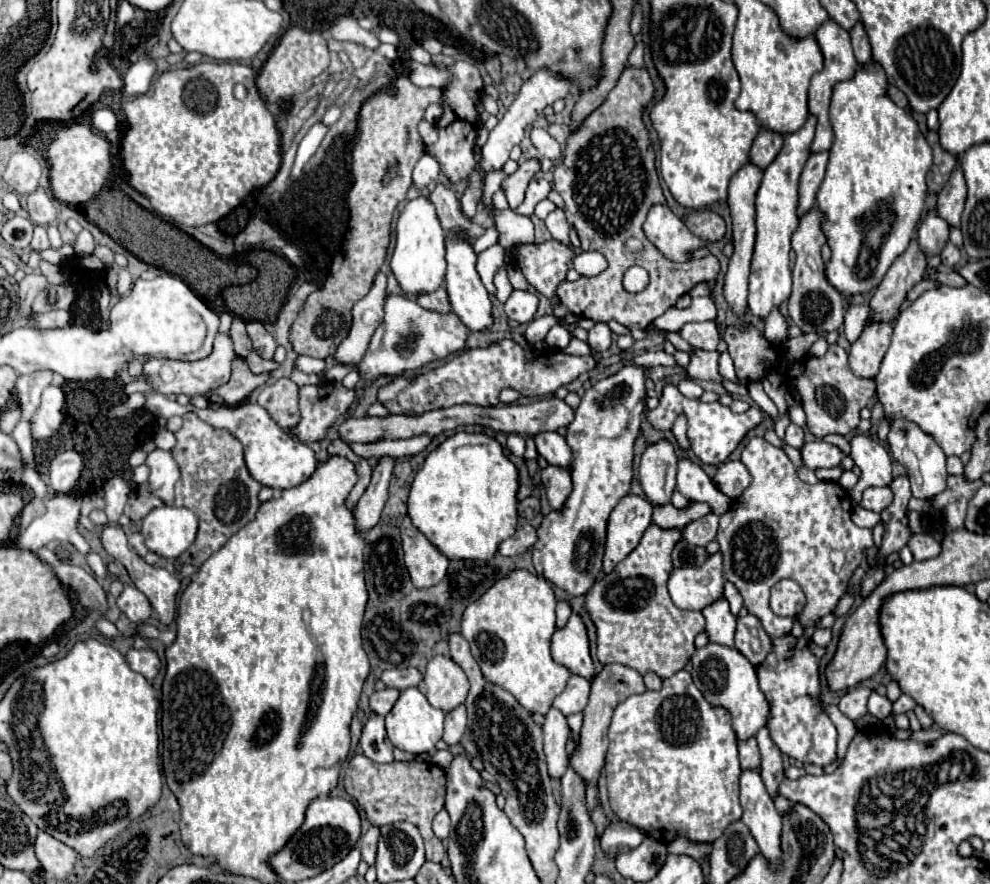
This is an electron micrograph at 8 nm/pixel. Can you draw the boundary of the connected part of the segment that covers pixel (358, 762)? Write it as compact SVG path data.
M355 755L347 769L345 769L345 789L347 793L357 799L357 803L365 809L367 819L373 825L389 825L397 821L409 821L415 823L423 843L425 843L425 855L427 861L439 863L447 853L441 841L433 835L431 821L437 815L437 811L445 805L445 773L441 767L425 761L393 761L393 763L373 763L365 755Z

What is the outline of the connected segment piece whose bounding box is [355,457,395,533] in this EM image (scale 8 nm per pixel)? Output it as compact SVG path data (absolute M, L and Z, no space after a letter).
M381 457L373 469L371 483L355 507L355 529L365 533L379 523L381 509L387 501L387 487L393 471L393 457Z

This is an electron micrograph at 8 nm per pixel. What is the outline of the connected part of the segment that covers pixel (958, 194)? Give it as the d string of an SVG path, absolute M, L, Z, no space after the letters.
M955 167L949 183L943 187L943 191L937 197L937 215L949 223L949 227L959 227L963 205L965 205L965 177L961 173L961 167Z

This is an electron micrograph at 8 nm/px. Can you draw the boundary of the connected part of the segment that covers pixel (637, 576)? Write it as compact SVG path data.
M653 523L639 545L587 591L585 611L597 627L597 659L601 665L619 663L641 675L653 671L659 677L671 677L693 655L693 641L703 631L705 619L699 611L675 607L667 593L667 581L673 571L671 551L679 539L681 531L663 531Z

